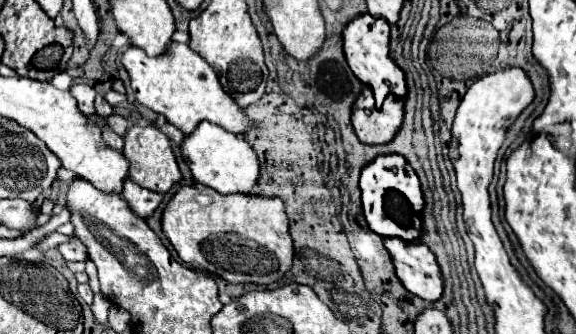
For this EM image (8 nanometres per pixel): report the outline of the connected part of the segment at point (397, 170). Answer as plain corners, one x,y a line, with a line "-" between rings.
379,155
361,171
361,197
363,213
369,227
381,237
399,237
407,243
421,241
423,237
423,191
417,173
401,155

